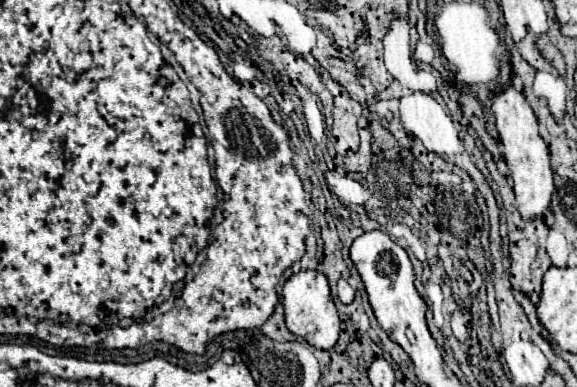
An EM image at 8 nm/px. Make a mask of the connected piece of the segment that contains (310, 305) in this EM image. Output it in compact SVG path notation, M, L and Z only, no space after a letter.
M300 271L294 273L282 287L282 303L286 313L286 327L296 337L302 337L316 349L332 349L338 341L340 333L340 317L338 311L330 299L330 287L328 279L320 271Z

